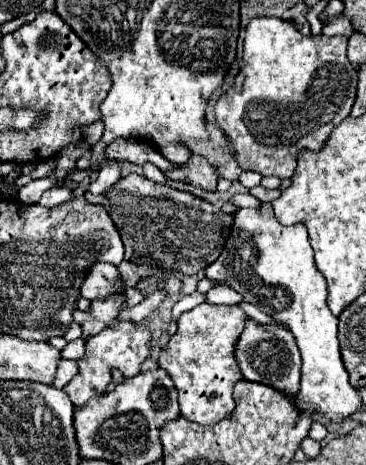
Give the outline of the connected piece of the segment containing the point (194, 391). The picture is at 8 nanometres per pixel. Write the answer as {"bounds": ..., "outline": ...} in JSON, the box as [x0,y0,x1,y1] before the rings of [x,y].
{"bounds":[158,303,248,425],"outline":[[[202,303],[178,317],[178,331],[162,347],[158,365],[170,373],[178,389],[180,411],[186,419],[200,425],[214,425],[224,419],[226,413],[234,411],[232,387],[242,379],[234,349],[246,319],[248,315],[238,305],[228,307],[210,303]]]}

